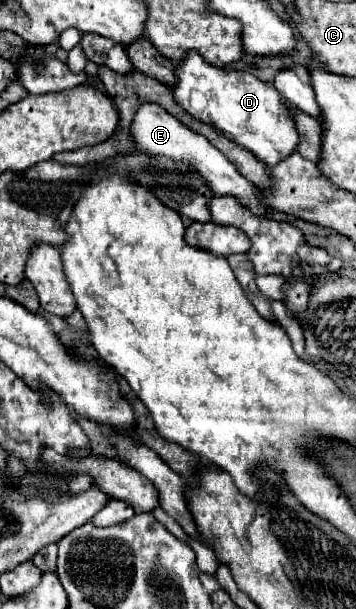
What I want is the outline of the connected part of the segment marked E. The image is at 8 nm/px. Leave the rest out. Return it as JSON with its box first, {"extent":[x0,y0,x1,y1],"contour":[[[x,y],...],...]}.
{"extent":[130,102,266,216],"contour":[[[142,102],[132,118],[130,136],[134,138],[136,146],[142,152],[146,152],[148,156],[152,156],[152,158],[164,156],[164,158],[170,158],[174,164],[182,164],[182,166],[194,170],[210,186],[214,196],[232,194],[244,206],[248,206],[254,214],[262,216],[266,212],[266,208],[262,208],[262,204],[254,204],[252,182],[248,182],[244,176],[240,176],[238,170],[234,168],[234,164],[230,164],[230,160],[218,148],[214,148],[204,136],[192,132],[186,124],[182,124],[178,118],[174,118],[170,112],[166,112],[162,106],[154,104],[154,102]]]}

